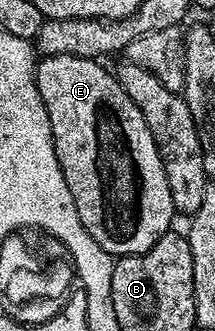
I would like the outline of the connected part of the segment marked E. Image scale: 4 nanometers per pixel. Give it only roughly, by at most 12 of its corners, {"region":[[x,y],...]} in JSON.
{"region":[[45,56],[35,81],[85,230],[112,258],[177,213],[114,71]]}

